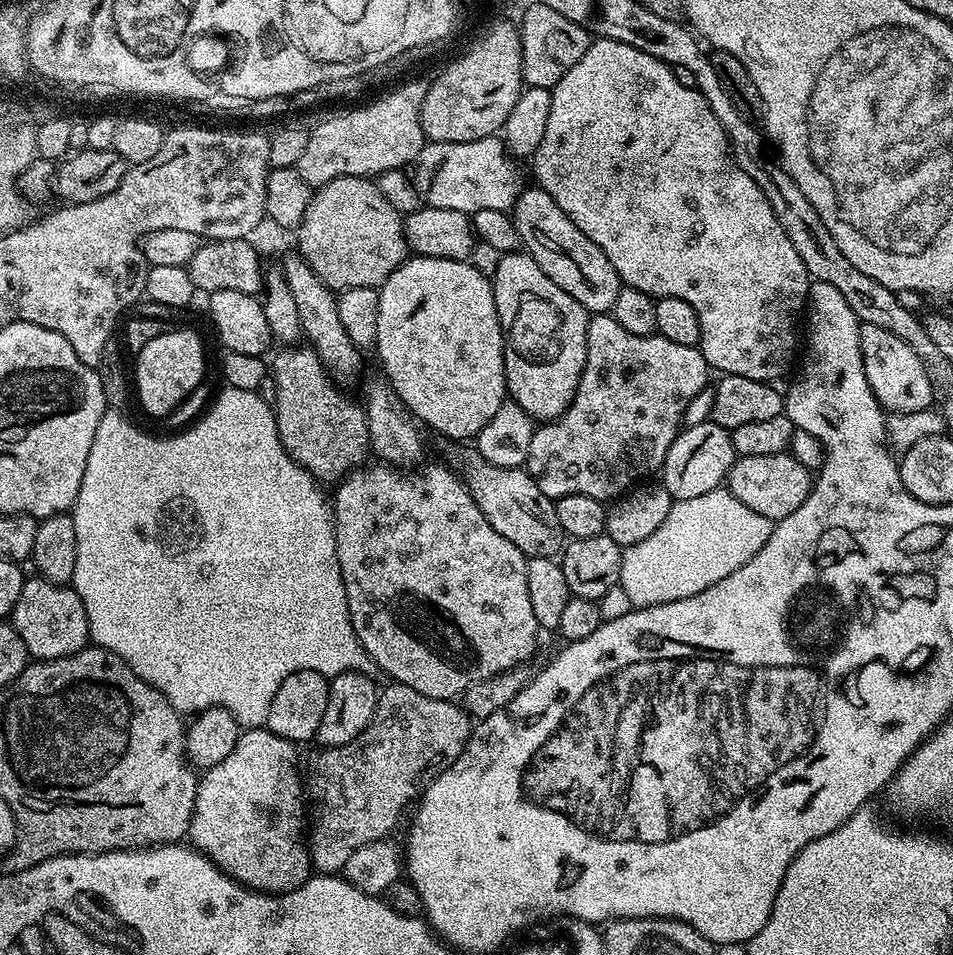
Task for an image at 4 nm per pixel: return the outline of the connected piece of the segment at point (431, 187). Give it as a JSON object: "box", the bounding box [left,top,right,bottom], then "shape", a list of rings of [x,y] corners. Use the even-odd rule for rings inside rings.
{"box":[414,135,522,213],"shape":[[[499,135],[478,138],[474,142],[425,143],[414,161],[414,179],[423,203],[430,208],[474,213],[478,210],[512,210],[519,199],[522,184],[512,176],[513,157]]]}

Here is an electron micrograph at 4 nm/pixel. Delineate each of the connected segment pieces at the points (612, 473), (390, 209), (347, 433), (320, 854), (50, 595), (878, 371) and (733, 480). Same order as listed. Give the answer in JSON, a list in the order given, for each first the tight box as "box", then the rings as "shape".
[{"box":[526,314,710,502],"shape":[[[610,314],[593,315],[589,319],[586,330],[586,362],[582,370],[580,385],[576,388],[572,404],[564,411],[564,415],[554,421],[541,423],[533,431],[526,465],[527,472],[534,478],[538,490],[542,490],[542,494],[549,496],[553,502],[560,500],[566,494],[586,494],[586,498],[598,498],[605,502],[612,502],[623,497],[633,485],[644,480],[643,476],[650,475],[655,468],[657,471],[663,465],[666,450],[670,450],[674,438],[682,430],[684,411],[686,406],[690,406],[690,398],[694,398],[694,394],[698,394],[703,388],[709,387],[708,375],[710,375],[710,369],[706,358],[700,353],[699,347],[678,346],[678,342],[670,342],[665,336],[659,334],[651,336],[630,334],[630,330],[618,326],[618,322]]]},{"box":[295,176,410,290],"shape":[[[343,176],[342,178],[334,178],[330,182],[319,185],[313,191],[310,206],[306,206],[306,214],[303,222],[300,223],[298,231],[295,233],[296,240],[300,243],[298,248],[299,255],[303,256],[304,261],[310,266],[310,270],[314,270],[314,274],[318,274],[320,281],[333,290],[343,290],[353,288],[354,286],[366,286],[367,288],[379,289],[380,285],[386,282],[386,278],[390,278],[390,274],[394,274],[394,270],[405,260],[409,259],[410,249],[408,247],[408,239],[404,236],[404,221],[401,213],[394,210],[394,206],[390,206],[390,202],[386,202],[386,198],[382,198],[382,190],[378,190],[375,179],[366,176]]]},{"box":[274,346,370,481],"shape":[[[288,346],[283,349],[284,353],[276,360],[276,399],[274,411],[276,414],[276,425],[280,441],[285,450],[290,454],[294,462],[298,462],[315,476],[317,481],[332,480],[339,481],[350,472],[355,472],[369,459],[370,445],[368,443],[368,419],[363,407],[356,404],[343,392],[341,385],[328,375],[324,363],[318,358],[318,354],[312,347]]]},{"box":[306,683,474,874],"shape":[[[389,683],[389,688],[379,693],[376,697],[376,709],[372,715],[372,720],[366,726],[366,730],[362,730],[362,734],[358,734],[358,738],[354,738],[350,742],[346,742],[337,748],[321,747],[320,753],[312,760],[312,765],[306,768],[306,800],[310,805],[310,851],[312,853],[312,867],[320,874],[340,874],[343,873],[346,862],[350,856],[354,854],[359,847],[366,846],[375,840],[385,839],[389,835],[387,833],[400,820],[400,811],[408,804],[408,799],[412,795],[417,795],[421,786],[427,786],[434,778],[438,778],[438,774],[444,771],[456,761],[458,754],[462,754],[462,750],[468,745],[468,739],[472,736],[474,727],[473,717],[464,711],[459,703],[452,700],[439,700],[438,698],[426,698],[426,694],[418,694],[418,690],[410,690],[410,686],[405,684]]]},{"box":[10,578,90,660],"shape":[[[43,578],[25,579],[22,586],[22,594],[18,597],[18,606],[14,606],[10,617],[10,623],[14,630],[18,630],[22,642],[26,642],[29,657],[36,660],[53,660],[63,656],[72,656],[75,652],[89,647],[90,637],[88,623],[86,622],[86,606],[82,604],[82,598],[76,593],[76,589],[63,584],[51,584]]]},{"box":[860,323,934,413],"shape":[[[861,323],[860,349],[866,370],[866,382],[870,382],[870,390],[874,390],[874,398],[878,398],[885,413],[927,412],[933,407],[934,387],[928,377],[927,368],[902,338],[880,326]]]},{"box":[726,452,814,522],"shape":[[[779,452],[739,457],[728,471],[726,487],[742,506],[750,506],[754,514],[762,514],[762,518],[775,522],[794,514],[794,510],[806,502],[813,483],[814,476],[809,468],[788,452]]]}]

